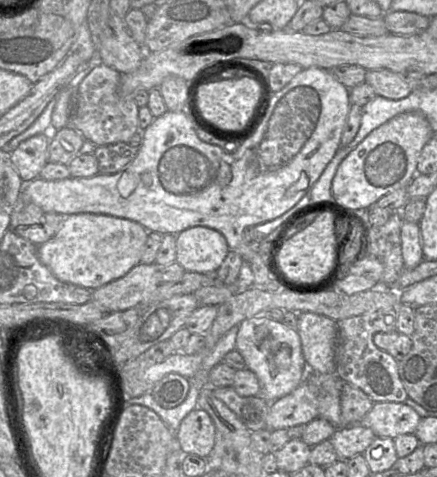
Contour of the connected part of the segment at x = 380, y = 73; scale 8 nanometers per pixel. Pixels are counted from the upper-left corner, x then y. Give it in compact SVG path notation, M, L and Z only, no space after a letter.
M390 70L367 71L365 83L374 89L377 96L392 100L403 99L412 92L405 78Z

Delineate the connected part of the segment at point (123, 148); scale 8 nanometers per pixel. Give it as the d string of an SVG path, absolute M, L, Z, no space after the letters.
M137 132L128 142L93 147L92 153L99 165L99 174L116 174L137 156L142 143L142 132Z

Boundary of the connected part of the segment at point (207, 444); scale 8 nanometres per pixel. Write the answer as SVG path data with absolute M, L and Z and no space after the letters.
M195 408L181 421L176 438L184 454L206 458L215 444L215 425L211 416Z

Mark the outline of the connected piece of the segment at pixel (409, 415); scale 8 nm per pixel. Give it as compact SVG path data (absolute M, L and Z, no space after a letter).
M374 402L371 410L352 425L370 428L376 437L396 438L402 434L413 434L421 416L406 403Z

